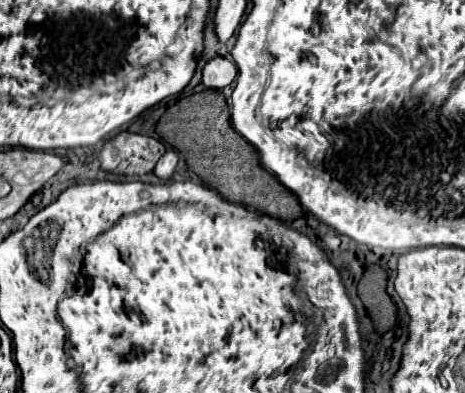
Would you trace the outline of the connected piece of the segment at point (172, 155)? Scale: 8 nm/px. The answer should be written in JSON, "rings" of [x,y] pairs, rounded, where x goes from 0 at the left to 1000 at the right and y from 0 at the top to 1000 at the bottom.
{"rings":[[[363,374],[363,379],[355,384],[355,394],[342,405],[342,415],[333,420],[333,445],[338,445],[342,455],[351,455],[351,461],[368,455],[368,450],[372,450],[372,435],[376,435],[376,425],[381,425],[381,410],[385,410],[381,384]]]}

